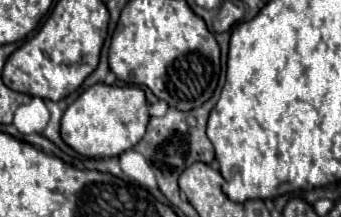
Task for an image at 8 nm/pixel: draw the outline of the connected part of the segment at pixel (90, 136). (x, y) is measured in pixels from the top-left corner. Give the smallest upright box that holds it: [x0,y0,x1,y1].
[61,84,149,156]

